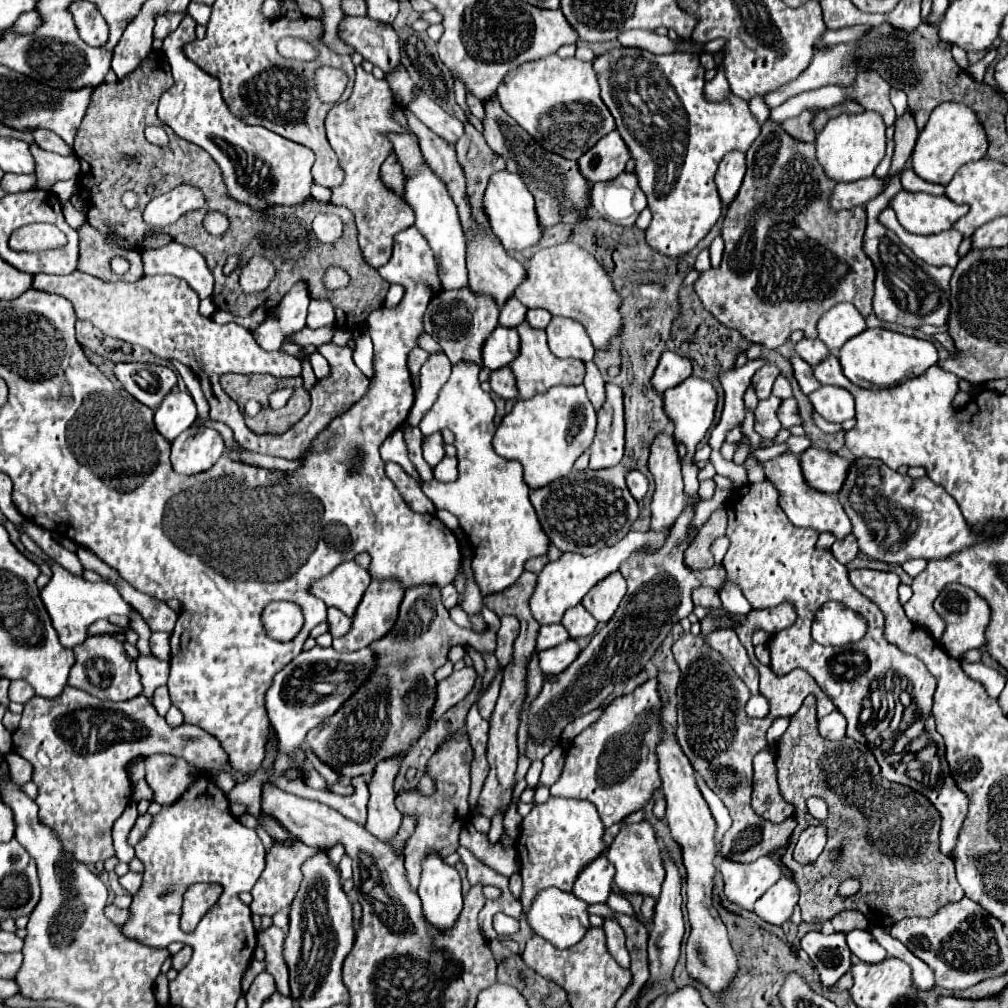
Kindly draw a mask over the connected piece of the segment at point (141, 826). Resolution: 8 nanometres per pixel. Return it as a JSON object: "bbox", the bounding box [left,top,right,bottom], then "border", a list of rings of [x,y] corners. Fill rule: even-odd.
{"bbox":[129,813,153,847],"border":[[[149,813],[137,818],[129,836],[129,844],[131,844],[131,846],[134,847],[141,840],[141,838],[145,836],[149,827],[152,825],[152,822],[153,816]]]}

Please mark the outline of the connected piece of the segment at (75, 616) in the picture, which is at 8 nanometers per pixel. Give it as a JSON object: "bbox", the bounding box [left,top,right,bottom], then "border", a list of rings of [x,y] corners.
{"bbox":[21,532,133,648],"border":[[[21,532],[21,542],[25,544],[25,548],[29,548],[29,552],[35,552],[37,556],[45,558],[53,570],[49,584],[41,590],[41,598],[43,598],[43,604],[45,604],[51,620],[53,620],[53,626],[59,634],[59,640],[65,648],[73,648],[73,646],[81,644],[87,638],[87,626],[91,622],[95,622],[99,618],[109,618],[113,614],[129,616],[133,612],[133,606],[121,598],[121,594],[117,592],[117,588],[113,584],[109,584],[109,582],[87,582],[81,576],[71,574],[69,570],[61,568],[51,558],[47,558],[41,552],[41,548],[33,540],[29,540],[29,536],[23,532]]]}

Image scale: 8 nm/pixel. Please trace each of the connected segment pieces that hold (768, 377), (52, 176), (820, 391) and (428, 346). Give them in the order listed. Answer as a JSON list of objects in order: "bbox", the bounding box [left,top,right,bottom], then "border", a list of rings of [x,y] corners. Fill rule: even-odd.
[{"bbox":[751,362,779,400],"border":[[[767,362],[765,366],[761,366],[761,368],[753,374],[751,386],[755,388],[755,394],[757,394],[759,400],[765,400],[765,398],[771,394],[771,386],[773,386],[777,374],[779,374],[777,366],[775,366],[775,364],[769,364],[769,362]]]},{"bbox":[29,144,79,190],"border":[[[29,144],[29,150],[35,158],[35,174],[37,174],[37,188],[49,190],[57,180],[71,180],[79,176],[79,162],[75,156],[59,156],[53,152],[41,152],[35,144]]]},{"bbox":[809,386,855,422],"border":[[[821,386],[815,392],[811,392],[809,402],[813,404],[813,410],[819,412],[829,422],[843,422],[855,416],[855,402],[851,392],[839,386]]]},{"bbox":[418,332,443,353],"border":[[[424,332],[418,339],[418,345],[422,349],[428,351],[429,353],[443,352],[442,348],[439,346],[437,340],[433,336]]]}]

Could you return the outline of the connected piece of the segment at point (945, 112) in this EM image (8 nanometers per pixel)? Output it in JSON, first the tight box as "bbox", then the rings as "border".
{"bbox":[911,102,987,186],"border":[[[955,102],[939,104],[931,112],[929,122],[925,124],[925,128],[917,138],[911,156],[911,166],[919,178],[945,186],[963,164],[971,160],[981,160],[985,156],[985,150],[987,150],[985,132],[981,130],[981,124],[977,122],[977,118],[971,114],[969,108]]]}

